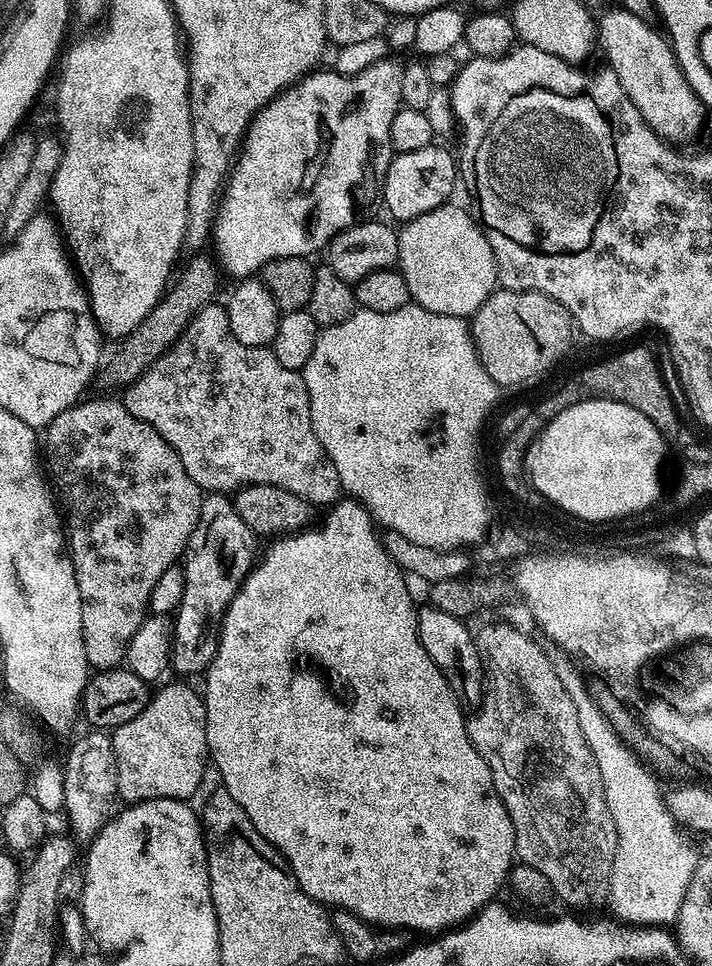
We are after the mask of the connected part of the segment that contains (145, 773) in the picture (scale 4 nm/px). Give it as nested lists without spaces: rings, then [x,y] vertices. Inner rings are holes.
[[[168,684],[151,697],[148,705],[132,721],[118,725],[111,733],[116,765],[118,766],[119,799],[124,802],[141,800],[187,801],[204,780],[204,767],[210,764],[206,742],[206,706],[203,695],[188,684]]]

